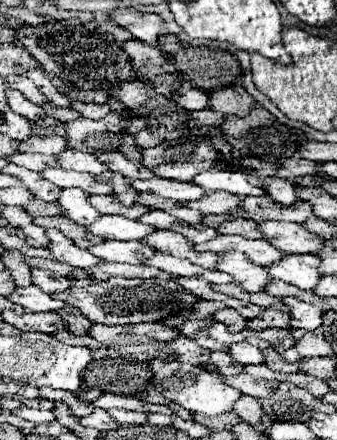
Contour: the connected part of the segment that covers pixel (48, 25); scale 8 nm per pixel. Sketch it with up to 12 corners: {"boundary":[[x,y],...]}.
{"boundary":[[18,24],[16,42],[70,100],[104,104],[136,78],[120,42]]}

